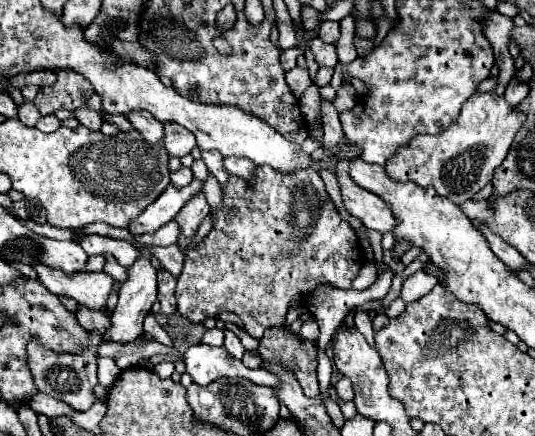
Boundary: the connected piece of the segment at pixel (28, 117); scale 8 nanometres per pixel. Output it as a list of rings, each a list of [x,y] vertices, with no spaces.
[[[25,102],[23,106],[19,106],[19,120],[25,126],[35,126],[39,118],[41,118],[41,114],[39,114],[39,110],[31,102]]]

